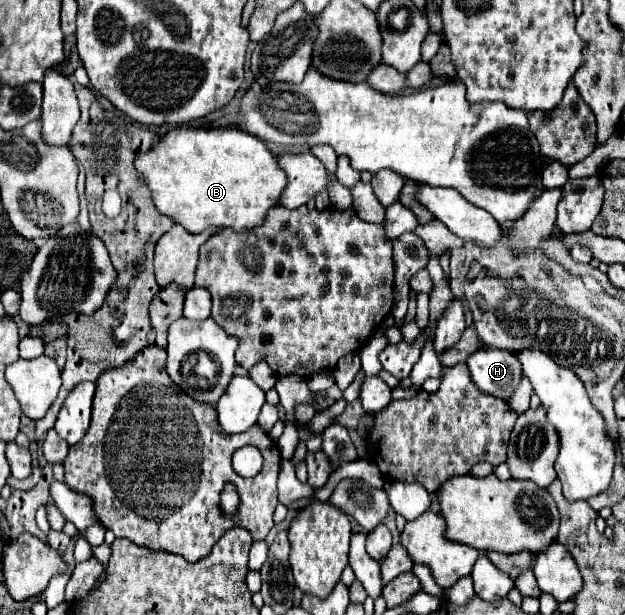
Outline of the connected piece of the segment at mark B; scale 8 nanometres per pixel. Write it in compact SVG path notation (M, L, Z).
M239 127L171 129L159 139L155 147L151 147L147 153L141 153L135 159L135 169L139 171L139 179L147 183L157 211L161 215L171 217L175 223L183 225L189 233L203 233L207 227L227 227L233 231L257 227L259 223L263 223L263 215L267 213L267 209L277 205L279 195L287 183L283 169L279 169L277 159L267 149L267 145Z

